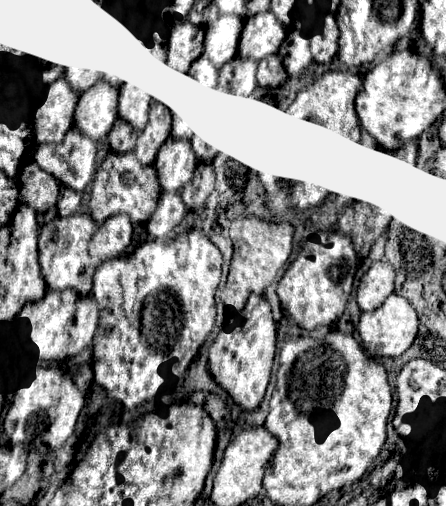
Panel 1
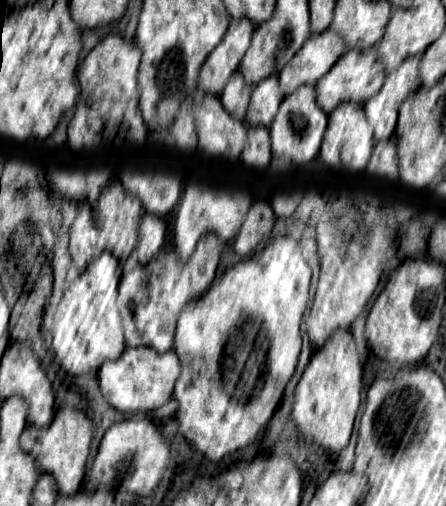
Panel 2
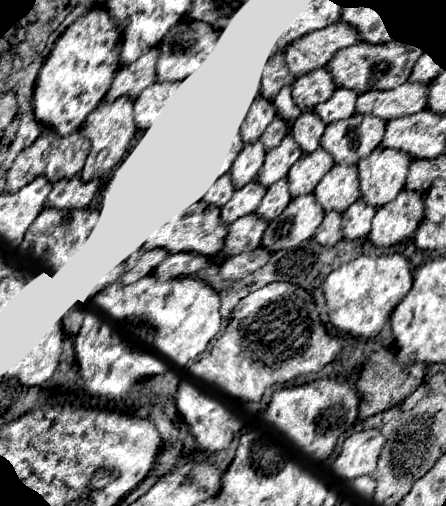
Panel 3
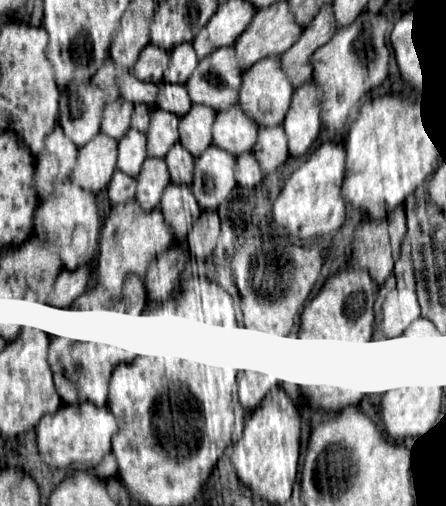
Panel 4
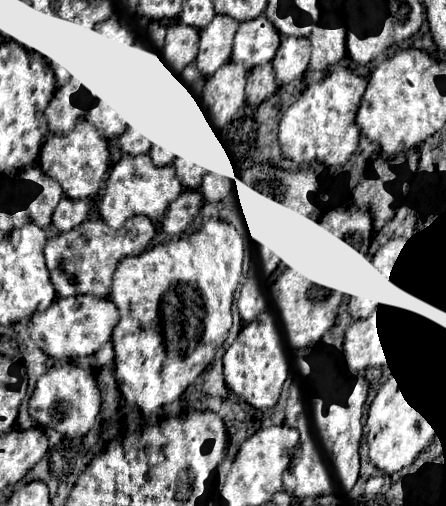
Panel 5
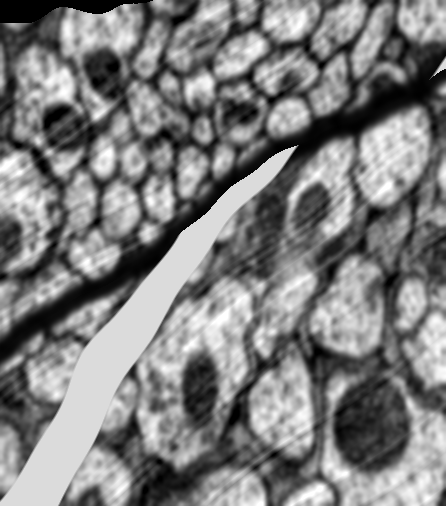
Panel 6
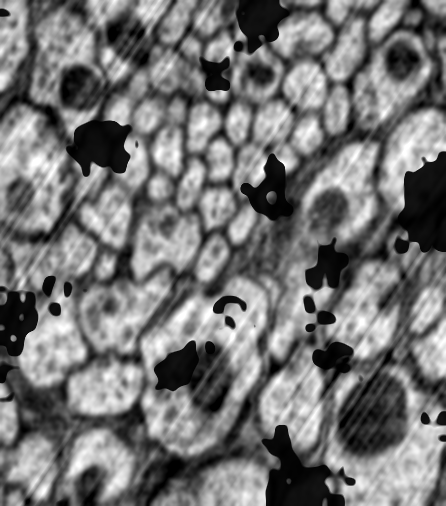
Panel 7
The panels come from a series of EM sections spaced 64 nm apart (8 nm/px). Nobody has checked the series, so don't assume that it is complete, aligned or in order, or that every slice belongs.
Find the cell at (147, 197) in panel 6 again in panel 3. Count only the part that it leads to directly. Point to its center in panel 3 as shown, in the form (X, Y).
(250, 160)

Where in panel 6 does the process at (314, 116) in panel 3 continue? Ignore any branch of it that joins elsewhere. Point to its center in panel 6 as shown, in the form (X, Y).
(202, 132)

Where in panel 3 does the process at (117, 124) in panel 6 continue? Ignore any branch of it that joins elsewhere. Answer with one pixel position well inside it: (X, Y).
(275, 74)

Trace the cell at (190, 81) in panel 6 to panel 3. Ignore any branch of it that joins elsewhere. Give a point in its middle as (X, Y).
(340, 106)

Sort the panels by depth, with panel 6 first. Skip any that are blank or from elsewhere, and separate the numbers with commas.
6, 7, 1, 2, 5, 4, 3

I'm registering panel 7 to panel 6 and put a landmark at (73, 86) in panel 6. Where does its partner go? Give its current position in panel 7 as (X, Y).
(95, 51)

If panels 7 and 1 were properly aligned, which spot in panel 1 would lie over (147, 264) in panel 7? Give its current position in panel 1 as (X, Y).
(105, 211)

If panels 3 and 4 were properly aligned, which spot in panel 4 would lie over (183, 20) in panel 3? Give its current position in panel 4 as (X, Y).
(61, 88)

